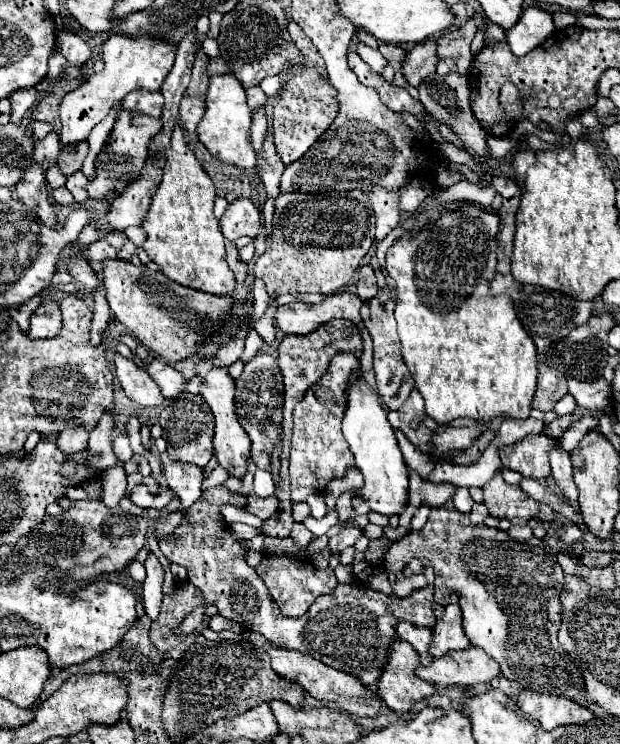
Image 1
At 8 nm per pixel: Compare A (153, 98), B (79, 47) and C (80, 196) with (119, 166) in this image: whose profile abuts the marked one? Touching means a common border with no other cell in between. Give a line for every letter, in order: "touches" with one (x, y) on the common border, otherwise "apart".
A: touches (139, 112)
B: apart
C: touches (87, 190)

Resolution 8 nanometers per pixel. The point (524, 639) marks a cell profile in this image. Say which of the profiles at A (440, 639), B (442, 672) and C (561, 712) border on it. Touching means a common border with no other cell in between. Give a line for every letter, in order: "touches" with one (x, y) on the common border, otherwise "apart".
A: touches (462, 626)
B: touches (489, 656)
C: touches (555, 694)

